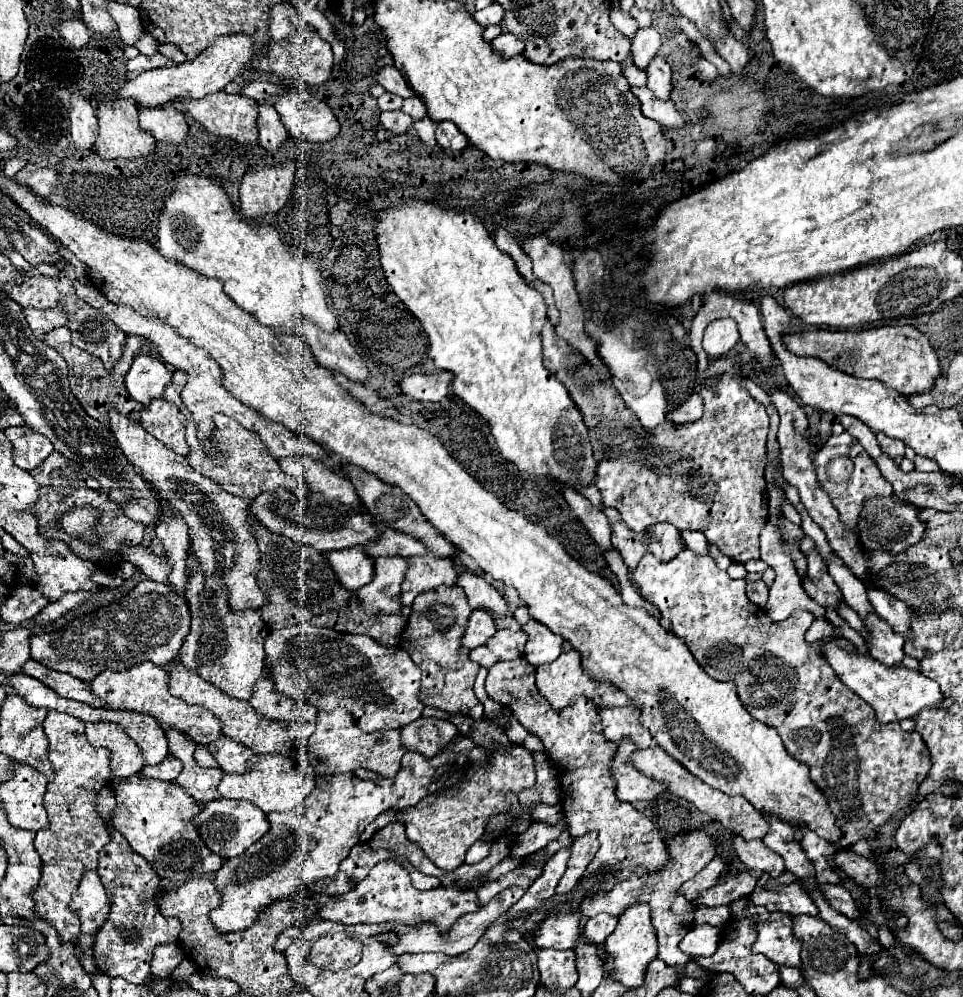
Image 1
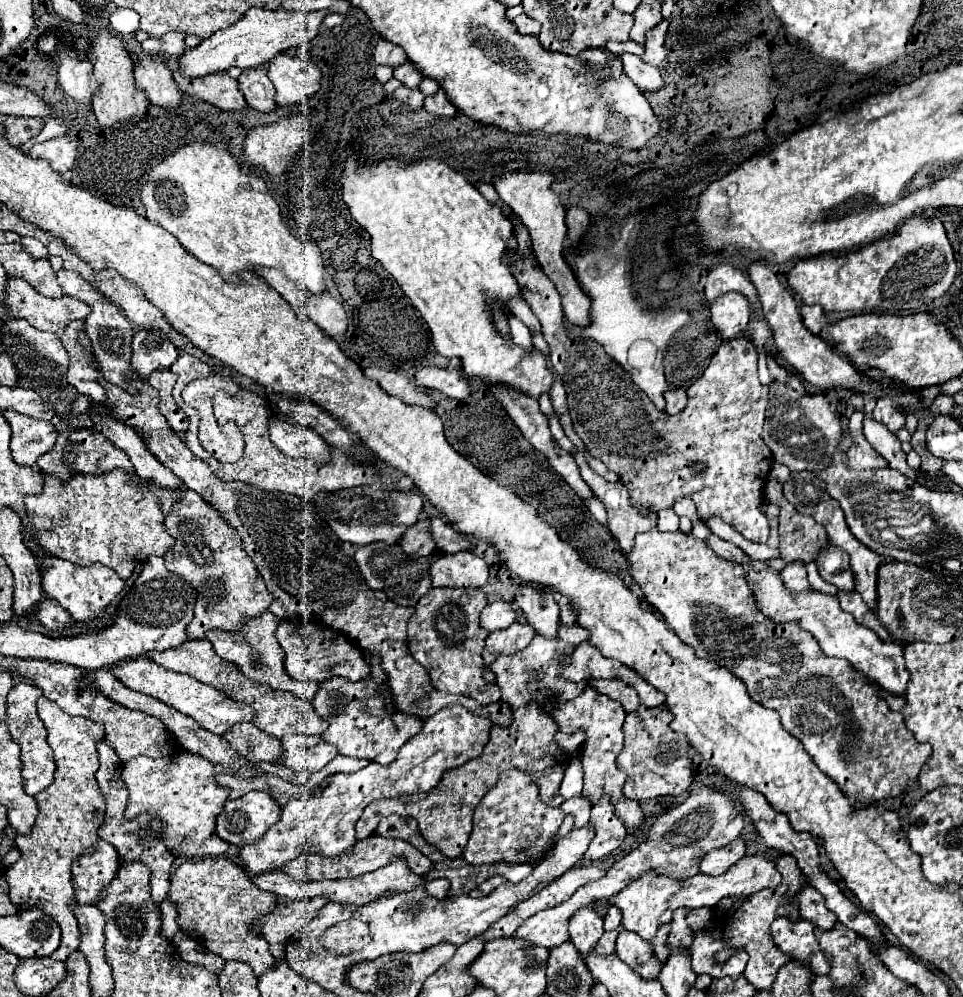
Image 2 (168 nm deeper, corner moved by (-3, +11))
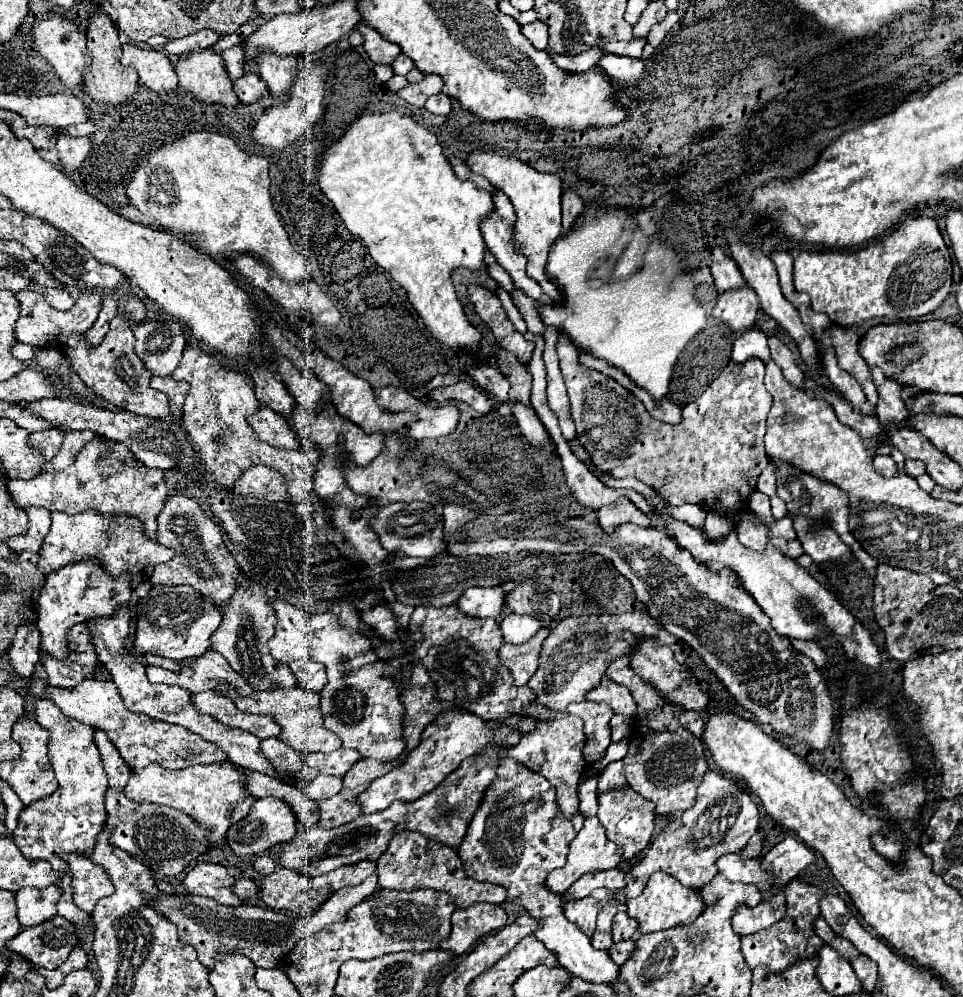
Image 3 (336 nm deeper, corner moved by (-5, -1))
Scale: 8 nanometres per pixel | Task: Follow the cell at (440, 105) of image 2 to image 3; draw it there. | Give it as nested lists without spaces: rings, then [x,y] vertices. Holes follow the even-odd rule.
[[[436,94],[430,96],[424,104],[424,108],[432,114],[448,114],[450,112],[450,98],[446,94]]]

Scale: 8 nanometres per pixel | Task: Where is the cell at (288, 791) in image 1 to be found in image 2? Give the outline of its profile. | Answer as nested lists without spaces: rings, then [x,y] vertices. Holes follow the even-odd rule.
[[[284,736],[280,742],[282,742],[282,756],[272,764],[284,766],[294,774],[300,772],[314,774],[338,754],[334,746],[322,742],[320,736]]]

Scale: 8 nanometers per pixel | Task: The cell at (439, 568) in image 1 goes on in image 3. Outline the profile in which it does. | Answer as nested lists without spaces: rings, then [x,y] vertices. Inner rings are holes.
[[[500,586],[494,588],[470,588],[464,592],[460,602],[456,602],[458,610],[472,618],[496,618],[504,606],[504,590]]]

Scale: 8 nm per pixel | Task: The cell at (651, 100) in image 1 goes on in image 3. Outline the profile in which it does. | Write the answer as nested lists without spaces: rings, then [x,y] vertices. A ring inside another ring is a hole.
[[[602,52],[600,60],[596,62],[596,68],[600,68],[610,78],[634,82],[634,80],[638,80],[642,76],[644,64],[638,58],[628,58],[628,56],[618,56],[618,54]]]

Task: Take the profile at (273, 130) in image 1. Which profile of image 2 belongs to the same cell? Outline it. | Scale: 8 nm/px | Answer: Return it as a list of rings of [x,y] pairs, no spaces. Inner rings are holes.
[[[264,68],[242,70],[238,84],[240,84],[240,90],[244,92],[244,98],[250,108],[254,108],[262,114],[268,114],[276,108],[276,100],[274,100],[276,90]]]

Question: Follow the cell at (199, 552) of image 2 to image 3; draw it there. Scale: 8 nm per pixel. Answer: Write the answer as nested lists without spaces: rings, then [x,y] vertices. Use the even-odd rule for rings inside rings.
[[[166,496],[164,510],[158,514],[158,532],[156,540],[174,550],[174,558],[166,564],[158,564],[150,576],[152,586],[176,586],[190,584],[200,590],[200,594],[212,598],[220,608],[234,590],[236,582],[246,582],[246,574],[242,574],[236,558],[224,544],[222,530],[206,516],[206,512],[198,506],[194,498],[188,496]]]

